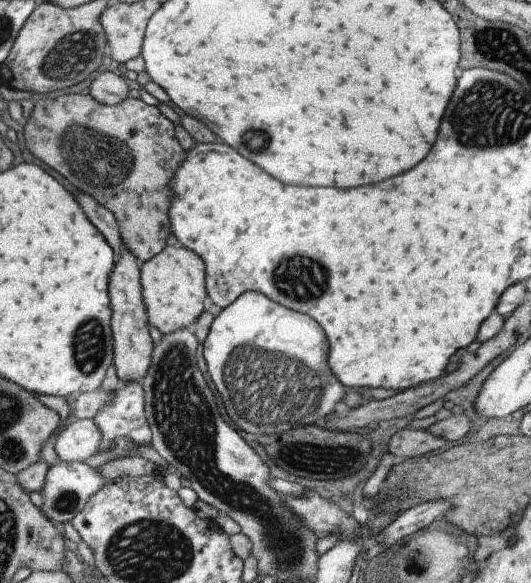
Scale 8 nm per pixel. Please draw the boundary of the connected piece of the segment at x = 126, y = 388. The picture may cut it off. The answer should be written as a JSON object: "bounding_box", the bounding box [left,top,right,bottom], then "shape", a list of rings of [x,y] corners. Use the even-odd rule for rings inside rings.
{"bounding_box":[93,382,152,452],"shape":[[[141,382],[124,383],[118,386],[114,400],[100,409],[93,418],[94,424],[100,429],[103,441],[101,452],[107,451],[115,438],[127,436],[139,445],[151,445],[152,433],[144,416],[145,392]]]}

